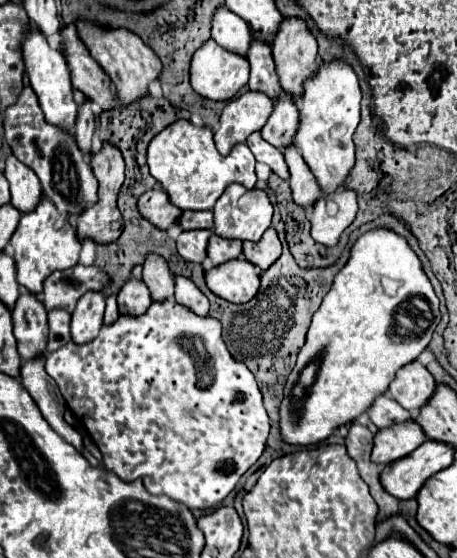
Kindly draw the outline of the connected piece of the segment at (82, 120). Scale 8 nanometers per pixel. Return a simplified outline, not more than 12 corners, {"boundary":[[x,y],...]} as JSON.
{"boundary":[[91,101],[77,109],[75,139],[81,151],[89,153],[95,115]]}

